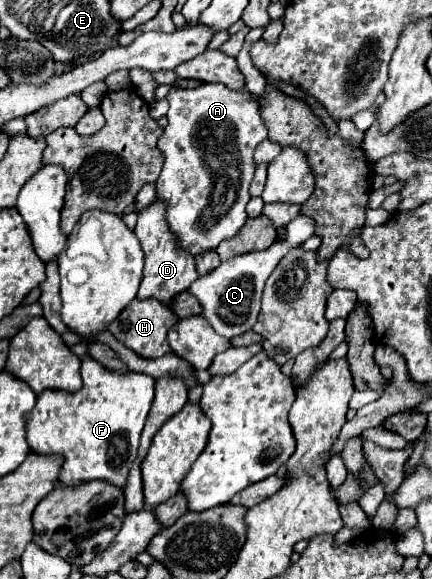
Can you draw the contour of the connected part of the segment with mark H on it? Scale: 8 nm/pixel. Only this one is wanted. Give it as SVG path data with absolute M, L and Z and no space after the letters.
M133 299L129 307L125 307L119 317L109 325L109 331L123 341L129 349L137 351L141 357L161 357L169 353L169 343L167 343L167 331L179 321L179 317L165 307L157 299Z

